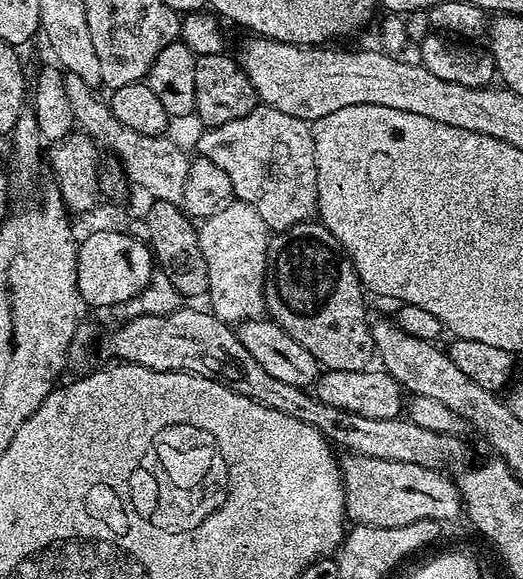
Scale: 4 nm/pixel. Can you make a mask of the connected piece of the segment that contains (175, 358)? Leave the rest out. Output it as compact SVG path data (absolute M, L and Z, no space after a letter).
M182 306L173 313L151 313L146 316L132 316L121 322L121 325L102 342L101 348L113 355L112 359L127 364L147 366L151 370L160 372L186 372L203 378L211 378L231 390L235 394L243 394L263 406L271 406L271 410L279 410L279 414L291 414L291 418L299 418L299 422L307 422L307 426L315 426L325 435L325 439L338 449L346 448L353 452L354 457L365 456L383 458L384 461L412 462L427 469L450 470L453 466L466 467L470 463L471 452L466 444L467 440L460 436L435 434L415 426L407 418L373 419L364 418L349 410L338 410L335 406L327 406L318 400L310 391L304 388L290 386L287 382L279 382L279 378L271 378L251 354L247 354L243 342L239 342L236 331L224 320L213 315L212 311L200 312L197 308Z

